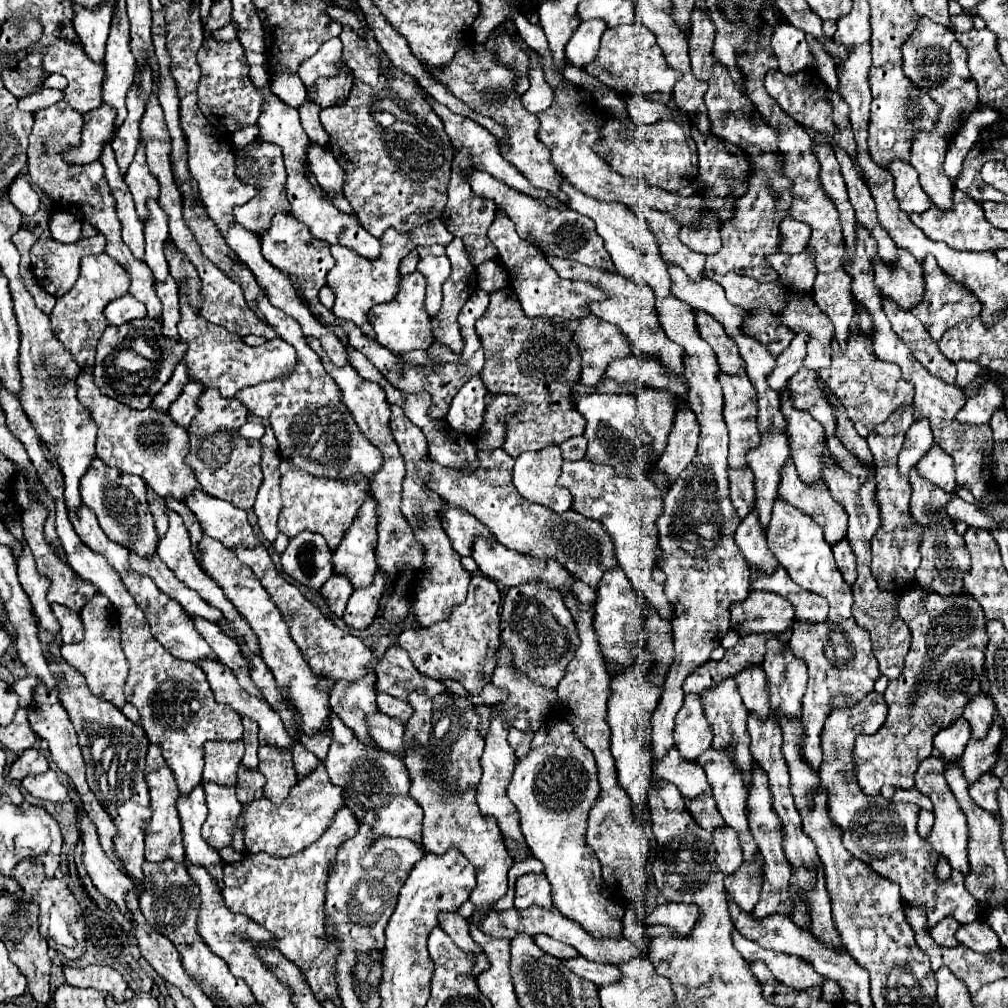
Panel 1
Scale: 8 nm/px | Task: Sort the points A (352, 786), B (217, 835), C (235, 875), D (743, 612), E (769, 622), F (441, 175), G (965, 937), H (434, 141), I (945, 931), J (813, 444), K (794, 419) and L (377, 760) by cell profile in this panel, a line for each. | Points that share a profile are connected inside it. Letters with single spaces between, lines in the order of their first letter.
A L
B
C
D E
F H
G
I
J K

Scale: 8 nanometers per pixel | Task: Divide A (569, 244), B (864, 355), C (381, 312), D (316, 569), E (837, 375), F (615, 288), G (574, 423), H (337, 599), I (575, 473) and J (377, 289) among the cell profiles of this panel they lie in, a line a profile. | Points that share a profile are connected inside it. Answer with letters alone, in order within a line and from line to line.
A
B E
C
D
F
G
H
I
J

